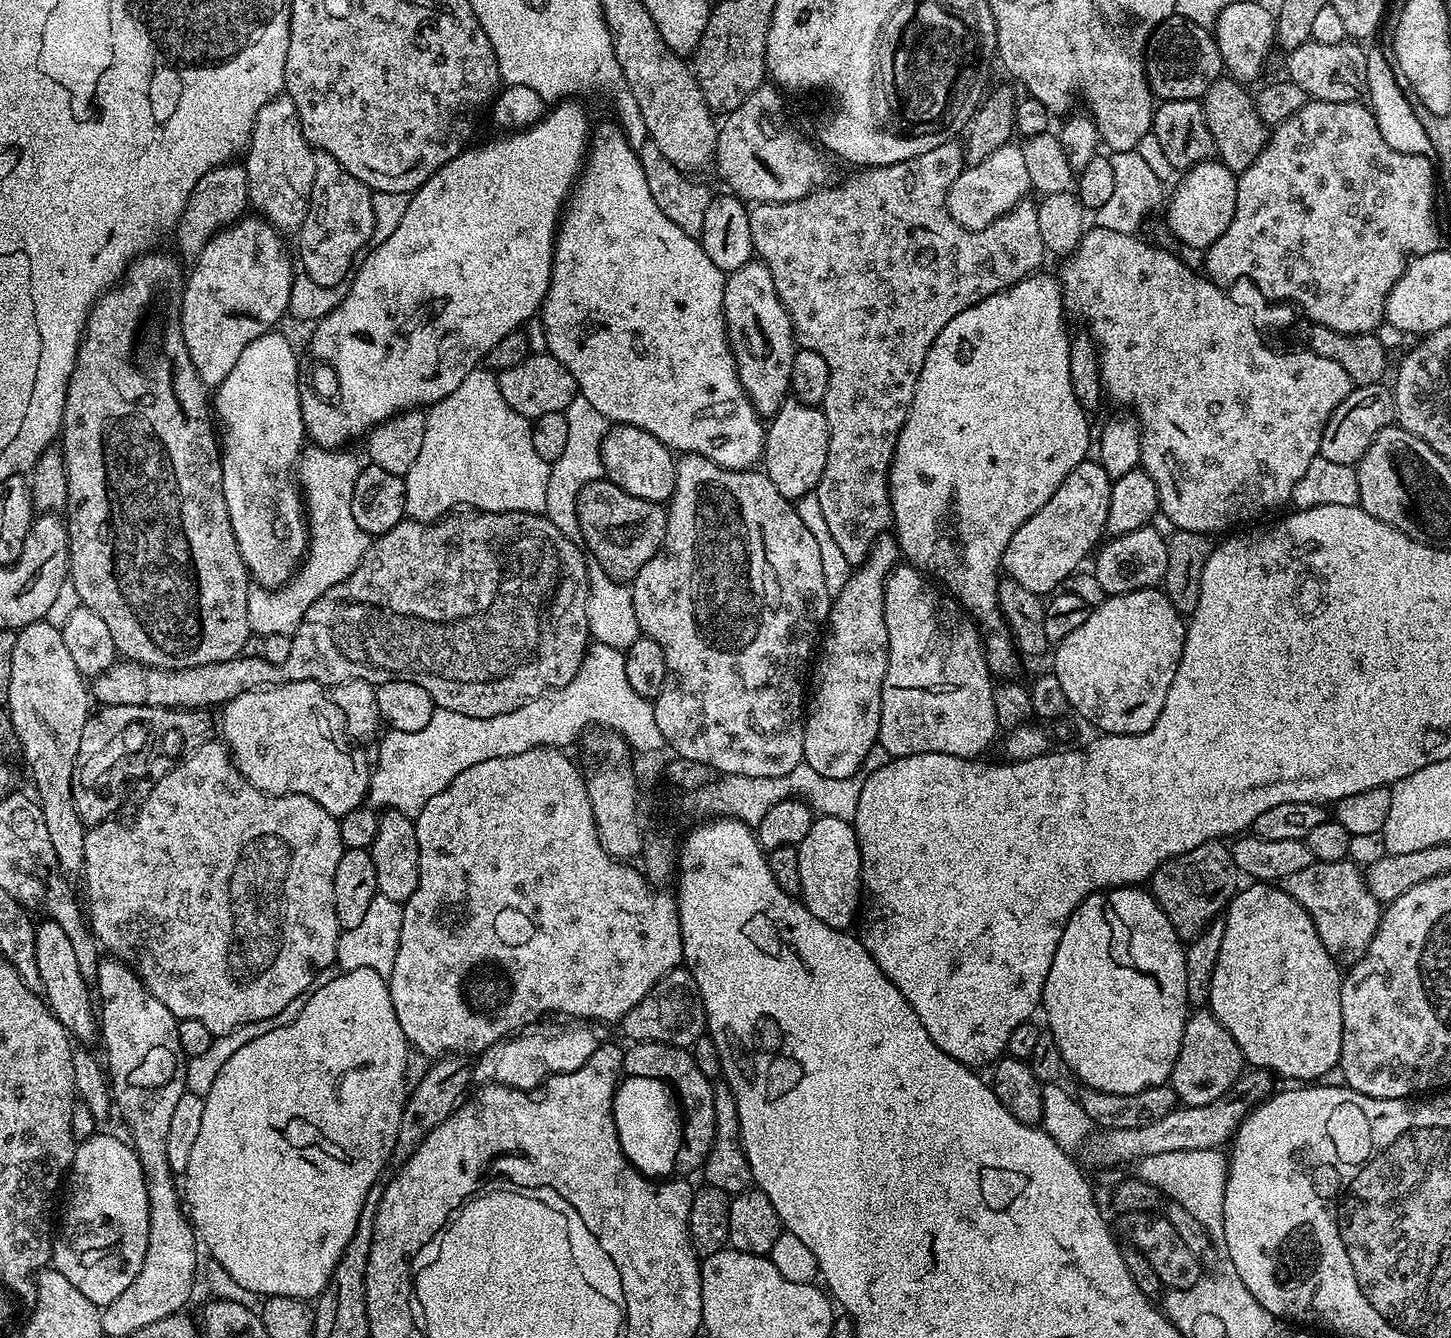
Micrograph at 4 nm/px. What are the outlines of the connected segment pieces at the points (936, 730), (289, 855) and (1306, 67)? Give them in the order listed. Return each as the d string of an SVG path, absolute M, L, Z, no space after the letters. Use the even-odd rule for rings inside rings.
M897 566L889 574L884 587L884 605L886 606L886 634L888 635L888 665L886 666L886 678L882 682L879 744L886 748L892 758L921 756L922 754L937 752L938 754L950 754L971 760L984 754L980 752L986 751L991 746L992 739L995 738L996 732L998 733L998 725L994 708L994 676L988 670L988 663L984 657L982 636L977 625L970 619L967 611L961 608L951 596L941 591L925 573L919 572L917 568L911 566Z
M215 742L203 744L201 748L194 750L183 760L173 763L172 769L162 779L155 781L147 789L147 792L148 797L141 802L140 809L136 812L136 820L130 821L129 824L119 824L116 818L109 818L102 821L101 824L91 825L84 833L84 871L82 879L84 879L85 886L88 887L86 920L90 925L92 935L96 938L97 945L109 957L127 964L135 972L136 977L146 986L146 990L150 990L150 994L154 994L154 998L158 998L158 1002L162 1002L166 1006L166 1010L170 1010L170 1014L174 1014L177 1020L197 1020L202 1022L202 1026L206 1026L206 1030L210 1030L213 1037L224 1036L228 1032L240 1028L243 1024L253 1024L254 1022L274 1019L278 1013L286 1010L286 1006L290 1006L290 1002L294 1002L294 998L304 996L315 985L316 975L319 972L326 970L326 966L336 963L336 947L338 946L338 938L342 929L338 922L338 914L334 914L334 870L338 870L338 858L342 858L345 849L342 842L342 834L340 833L339 819L326 810L322 810L322 806L318 806L318 802L314 802L314 798L306 798L305 796L267 796L265 792L254 787L236 769L236 765L232 763L231 752L220 742L217 742L217 744Z
M1312 39L1298 46L1293 52L1287 53L1288 72L1287 79L1294 82L1294 86L1302 86L1306 94L1313 100L1325 100L1326 102L1360 102L1368 95L1366 80L1366 52L1359 43L1345 42L1326 46L1323 42L1314 42Z

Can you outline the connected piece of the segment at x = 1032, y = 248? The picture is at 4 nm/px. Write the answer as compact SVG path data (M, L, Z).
M959 143L932 144L925 147L918 158L910 158L906 162L887 164L885 168L865 168L856 170L845 184L833 183L815 189L797 200L781 204L757 204L748 213L750 218L750 238L752 251L764 261L770 270L770 278L774 278L774 290L786 306L788 316L792 320L792 330L796 333L796 343L800 348L814 350L814 354L822 354L826 358L826 366L830 366L830 386L826 386L826 398L822 405L826 414L826 422L830 430L830 446L826 458L826 470L822 470L822 478L818 482L814 495L822 502L822 515L826 517L826 526L830 526L830 534L834 534L834 542L846 554L846 562L859 566L872 548L872 544L881 534L893 527L892 503L888 497L888 471L894 458L894 450L898 442L898 434L908 417L908 411L914 398L914 390L918 386L918 374L922 374L922 362L926 362L926 354L930 346L934 346L934 338L942 334L942 326L950 322L962 310L982 302L996 292L1007 290L1018 281L1025 280L1041 267L1046 257L1041 231L1038 230L1037 201L1025 198L1018 202L1005 216L998 218L988 228L975 232L969 228L958 226L948 213L948 187L958 178L958 174L966 167L964 149Z

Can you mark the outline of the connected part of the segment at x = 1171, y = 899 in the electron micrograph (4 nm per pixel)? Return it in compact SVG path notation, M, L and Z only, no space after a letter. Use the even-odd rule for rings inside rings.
M1211 840L1202 846L1194 846L1194 850L1186 854L1178 854L1162 862L1151 878L1150 891L1158 906L1162 906L1166 918L1170 918L1176 927L1181 941L1187 942L1227 909L1241 884L1242 873L1236 869L1231 847L1227 843Z

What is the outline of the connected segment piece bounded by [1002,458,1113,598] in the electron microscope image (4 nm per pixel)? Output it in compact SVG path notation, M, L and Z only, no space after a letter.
M1089 458L1078 466L1074 466L1074 470L1066 474L1062 486L1054 490L1054 498L1050 498L1050 502L1046 502L1046 506L1042 506L1042 510L1038 510L1030 519L1022 522L1014 538L1010 538L1002 561L1002 568L1007 579L1018 582L1018 586L1026 586L1026 590L1030 590L1035 596L1041 598L1055 593L1068 577L1083 565L1080 563L1087 558L1088 551L1090 551L1090 556L1093 549L1101 543L1105 535L1106 514L1110 514L1112 482L1104 467L1095 459Z

